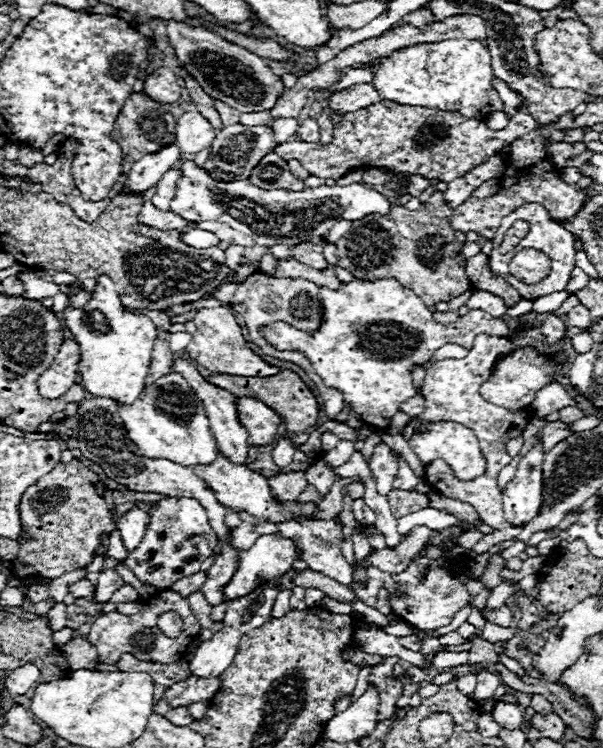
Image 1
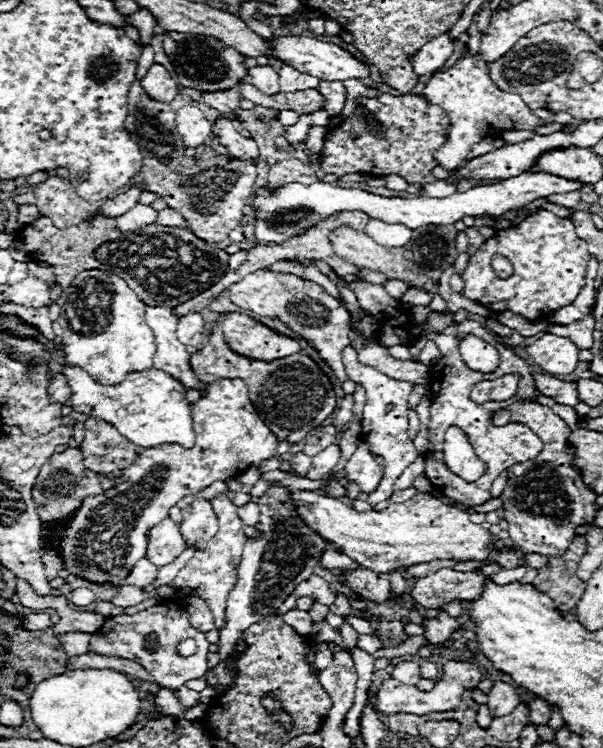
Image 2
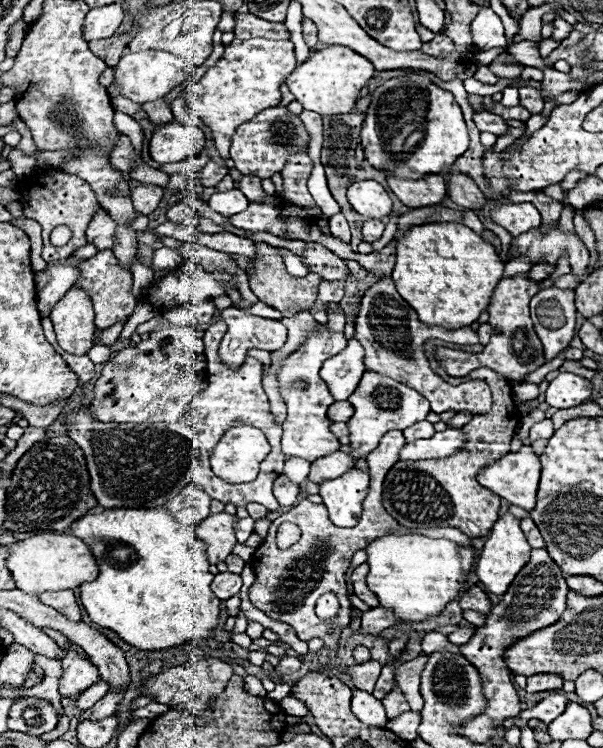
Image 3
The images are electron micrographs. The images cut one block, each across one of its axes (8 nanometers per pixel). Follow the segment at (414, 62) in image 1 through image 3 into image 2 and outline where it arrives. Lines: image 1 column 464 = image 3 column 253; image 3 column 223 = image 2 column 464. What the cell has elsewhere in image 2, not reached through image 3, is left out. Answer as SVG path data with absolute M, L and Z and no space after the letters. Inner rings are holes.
M464 54L450 70L434 74L430 78L430 82L426 84L422 96L430 104L438 104L442 110L446 110L450 116L450 122L452 122L452 130L450 130L446 144L434 152L434 160L438 162L438 166L442 166L446 170L458 168L460 162L472 150L472 146L476 142L484 140L486 136L494 136L494 134L504 132L504 130L536 130L540 126L554 124L554 122L558 122L558 124L572 122L572 116L566 112L556 112L556 114L550 114L548 118L538 118L522 102L522 98L518 94L502 92L490 80L488 70L486 70L486 62L478 54L476 56Z

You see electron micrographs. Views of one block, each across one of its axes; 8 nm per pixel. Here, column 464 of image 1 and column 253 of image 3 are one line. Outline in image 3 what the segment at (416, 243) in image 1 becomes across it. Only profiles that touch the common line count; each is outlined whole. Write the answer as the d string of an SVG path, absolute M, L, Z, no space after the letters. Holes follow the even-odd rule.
M256 244L258 254L252 262L252 274L250 274L250 288L252 292L258 296L260 302L280 310L284 316L294 316L298 312L310 310L310 306L316 302L318 296L318 284L320 284L320 276L316 274L308 274L304 278L294 278L286 272L284 268L284 260L278 252L278 248L272 248L268 244Z

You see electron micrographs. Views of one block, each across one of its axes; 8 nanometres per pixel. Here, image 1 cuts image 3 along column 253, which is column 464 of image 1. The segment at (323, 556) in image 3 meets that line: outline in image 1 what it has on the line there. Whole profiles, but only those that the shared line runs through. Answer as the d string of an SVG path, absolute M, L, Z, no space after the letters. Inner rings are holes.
M420 558L416 562L410 562L408 568L400 574L388 574L388 572L382 572L378 568L368 568L368 586L358 586L358 584L350 584L350 588L356 592L356 596L368 604L368 606L374 606L376 604L376 594L380 588L390 588L394 592L394 598L392 598L392 610L410 626L418 628L418 630L438 630L442 626L448 626L454 618L454 614L464 606L464 604L470 604L470 606L476 606L476 608L484 608L486 604L486 598L488 598L488 590L482 590L478 596L470 596L468 590L466 590L466 584L462 584L458 580L458 572L456 572L456 566L464 566L468 564L468 558L460 558L460 560L450 560L444 568L438 568L438 566L430 566L430 572L426 576L424 582L420 582L420 570L424 566L428 566L430 560L426 558Z

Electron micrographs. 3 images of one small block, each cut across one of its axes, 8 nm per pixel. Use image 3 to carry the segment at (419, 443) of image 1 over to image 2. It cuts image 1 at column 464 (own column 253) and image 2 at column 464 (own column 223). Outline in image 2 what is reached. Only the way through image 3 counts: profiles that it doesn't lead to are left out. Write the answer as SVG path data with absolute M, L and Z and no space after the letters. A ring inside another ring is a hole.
M456 426L448 428L446 432L444 460L446 460L446 466L454 474L462 476L464 480L478 480L478 476L482 476L482 470L486 470L486 466L474 454L464 433Z

